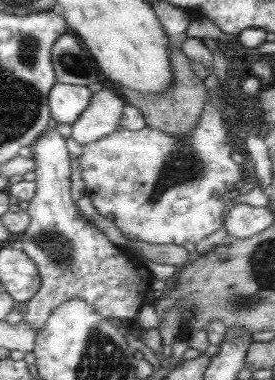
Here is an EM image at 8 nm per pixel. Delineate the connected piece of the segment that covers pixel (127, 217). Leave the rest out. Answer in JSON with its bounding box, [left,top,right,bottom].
[77,38,242,244]

